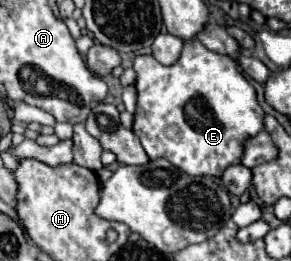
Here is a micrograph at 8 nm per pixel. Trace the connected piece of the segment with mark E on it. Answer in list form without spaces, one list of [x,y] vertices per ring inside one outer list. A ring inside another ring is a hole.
[[[200,40],[184,42],[182,56],[174,66],[162,66],[154,56],[136,56],[134,70],[138,74],[138,106],[132,132],[142,142],[150,160],[166,158],[188,176],[220,178],[228,166],[240,164],[244,142],[264,130],[264,110],[256,100],[254,86],[240,74],[238,64],[230,56],[208,50]],[[136,120],[144,120],[144,128],[136,128]]]

